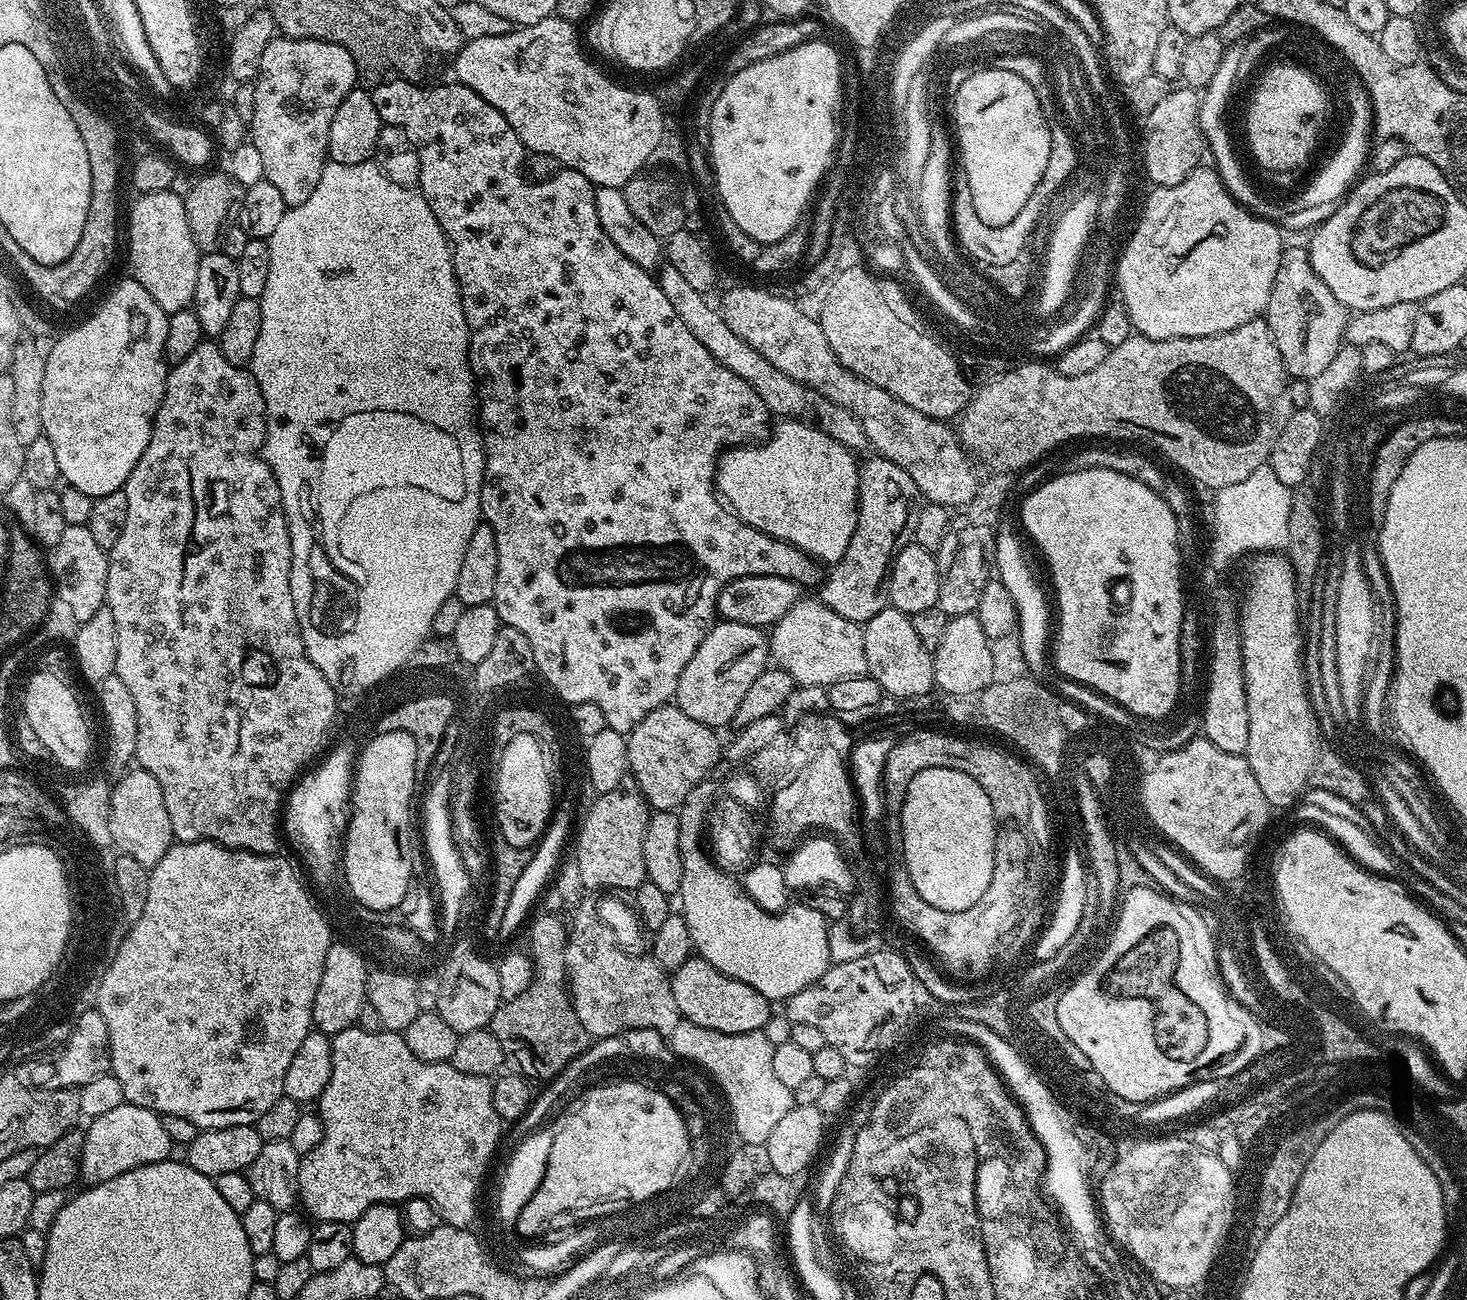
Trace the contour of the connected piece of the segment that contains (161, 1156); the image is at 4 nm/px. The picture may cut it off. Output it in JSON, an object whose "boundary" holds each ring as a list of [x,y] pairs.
{"boundary":[[[125,1102],[114,1110],[107,1111],[106,1114],[95,1117],[92,1124],[84,1132],[84,1145],[80,1151],[80,1162],[78,1165],[78,1176],[85,1180],[85,1185],[104,1184],[107,1180],[113,1180],[147,1164],[157,1164],[169,1159],[173,1155],[174,1145],[172,1139],[166,1134],[160,1122],[160,1116],[152,1112],[149,1108],[134,1106]]]}

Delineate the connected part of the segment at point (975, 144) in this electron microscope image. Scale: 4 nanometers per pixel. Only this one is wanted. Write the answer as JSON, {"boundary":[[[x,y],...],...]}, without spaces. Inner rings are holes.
{"boundary":[[[989,66],[983,68],[970,74],[970,78],[951,97],[950,116],[956,119],[954,140],[958,145],[959,159],[960,156],[964,159],[962,168],[969,179],[970,195],[978,217],[986,226],[1002,227],[1012,222],[1026,206],[1046,170],[1051,146],[1050,120],[1048,116],[1044,117],[1041,97],[1030,86],[1030,82],[1026,82],[1026,78],[1018,78],[1018,74],[1010,74],[1010,70],[996,70]]]}

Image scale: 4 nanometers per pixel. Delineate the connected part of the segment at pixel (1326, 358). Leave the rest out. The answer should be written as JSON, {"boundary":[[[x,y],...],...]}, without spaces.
{"boundary":[[[1285,247],[1278,262],[1278,274],[1274,274],[1274,286],[1270,290],[1270,302],[1266,309],[1266,319],[1274,334],[1278,354],[1282,354],[1285,373],[1298,380],[1318,378],[1345,343],[1344,331],[1349,315],[1348,307],[1338,302],[1330,286],[1318,278],[1307,247]]]}

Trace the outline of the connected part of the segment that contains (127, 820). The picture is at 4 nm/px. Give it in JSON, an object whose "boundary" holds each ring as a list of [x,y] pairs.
{"boundary":[[[136,766],[131,770],[125,771],[119,777],[117,784],[111,785],[110,791],[110,838],[115,847],[120,847],[119,851],[123,855],[134,858],[134,862],[145,866],[151,866],[162,858],[162,854],[171,847],[174,837],[170,826],[170,814],[166,814],[166,802],[162,798],[162,786],[158,786],[158,778],[150,774],[145,768]]]}

